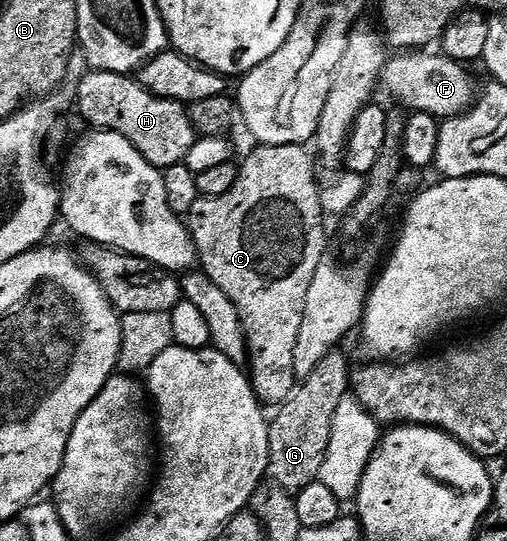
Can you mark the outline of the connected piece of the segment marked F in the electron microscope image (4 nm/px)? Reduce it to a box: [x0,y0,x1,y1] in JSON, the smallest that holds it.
[379,50,477,122]

